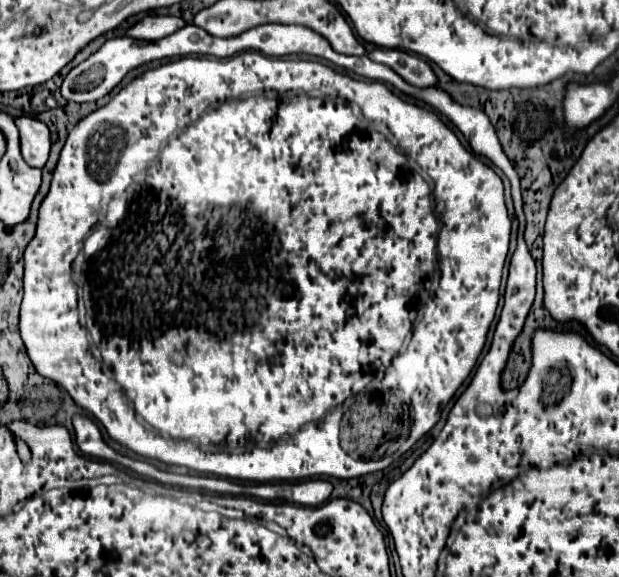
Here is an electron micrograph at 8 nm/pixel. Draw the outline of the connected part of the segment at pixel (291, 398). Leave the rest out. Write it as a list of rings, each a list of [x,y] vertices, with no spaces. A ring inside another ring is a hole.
[[[242,52],[242,54],[238,54],[238,56],[234,56],[234,58],[226,60],[226,62],[185,56],[172,61],[172,64],[164,64],[164,66],[160,66],[156,70],[150,70],[150,72],[142,74],[140,78],[132,80],[108,104],[104,104],[98,110],[94,110],[92,114],[88,114],[84,120],[80,120],[72,128],[72,132],[70,132],[70,136],[68,136],[68,140],[66,140],[66,144],[64,144],[64,148],[60,152],[60,160],[58,160],[58,166],[54,170],[50,192],[46,194],[46,198],[44,198],[44,202],[40,206],[36,236],[30,240],[30,244],[28,244],[26,252],[24,252],[24,300],[22,300],[22,308],[20,308],[20,334],[22,334],[22,340],[26,344],[28,356],[30,356],[32,364],[36,366],[36,370],[42,376],[50,378],[52,382],[58,382],[60,386],[64,386],[68,390],[68,394],[74,398],[74,402],[78,406],[86,408],[88,412],[92,412],[104,424],[104,428],[108,430],[108,434],[116,442],[120,442],[122,446],[126,446],[126,448],[139,456],[166,462],[169,465],[186,466],[186,468],[190,468],[194,472],[200,472],[200,474],[214,474],[214,476],[234,478],[234,480],[270,482],[270,480],[302,480],[302,478],[314,478],[314,476],[334,476],[334,478],[348,480],[348,478],[356,478],[356,476],[370,474],[370,472],[376,472],[376,470],[384,470],[398,456],[402,456],[408,448],[412,448],[416,444],[416,440],[422,438],[438,422],[440,408],[450,402],[450,398],[454,396],[454,392],[468,378],[470,370],[474,368],[474,364],[476,364],[476,360],[478,360],[478,356],[480,356],[480,352],[484,348],[488,328],[490,328],[490,324],[494,320],[494,312],[496,312],[496,306],[498,306],[498,296],[500,296],[502,266],[504,266],[504,258],[508,254],[508,240],[510,240],[510,218],[508,218],[506,204],[504,204],[504,188],[502,188],[500,176],[490,166],[486,166],[484,162],[480,162],[472,152],[468,152],[460,144],[460,140],[456,138],[456,134],[436,114],[428,112],[428,110],[424,110],[420,106],[414,106],[410,102],[404,102],[386,84],[354,80],[354,78],[338,74],[332,68],[328,68],[324,64],[318,64],[318,62],[306,62],[306,60],[296,62],[296,60],[268,58],[268,56],[260,54],[260,52]],[[350,104],[356,104],[360,108],[362,116],[368,122],[382,124],[386,128],[386,132],[382,134],[372,124],[368,124],[364,120],[358,120],[352,114]],[[156,158],[160,160],[162,174],[160,174]],[[408,158],[414,160],[434,180],[434,190],[432,190],[432,196],[436,198],[434,204],[428,200],[428,182],[418,172],[414,172],[410,168]],[[82,246],[84,246],[84,254],[86,254],[86,264],[84,264],[84,274],[82,274],[82,286],[86,288],[84,306],[86,306],[86,316],[92,318],[92,326],[90,326],[92,340],[94,340],[96,346],[100,346],[104,362],[108,366],[112,366],[112,370],[114,370],[116,380],[120,382],[120,386],[124,386],[124,390],[128,390],[128,398],[132,398],[132,404],[136,406],[136,418],[140,418],[140,422],[136,422],[136,424],[134,422],[132,424],[116,424],[116,408],[104,408],[104,374],[102,374],[102,370],[100,372],[90,372],[90,370],[98,370],[98,360],[96,360],[96,356],[92,352],[92,346],[88,342],[88,332],[80,326],[80,320],[78,320],[78,302],[72,302],[72,262],[74,262],[74,258],[76,258],[76,254],[78,254],[78,250]],[[436,262],[438,262],[438,268],[440,268],[440,282],[438,282],[438,290],[434,292],[434,296],[430,296],[428,290],[424,288],[426,286],[424,282],[432,274],[432,266]],[[122,268],[126,270],[124,294],[122,294]],[[118,294],[120,294],[120,298],[148,298],[148,302],[126,302],[126,304],[122,304],[124,300],[118,300]],[[104,342],[110,342],[110,348],[102,348]],[[376,376],[378,376],[378,384],[370,384]]]

